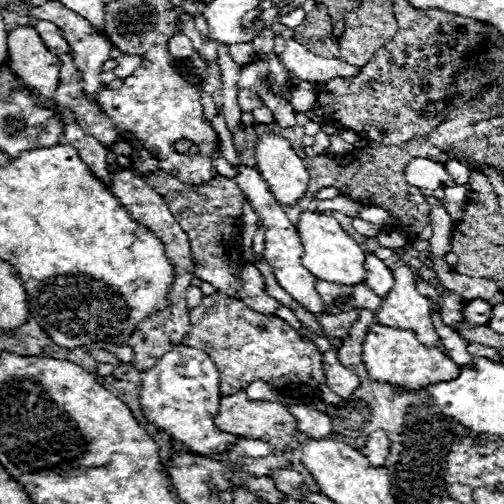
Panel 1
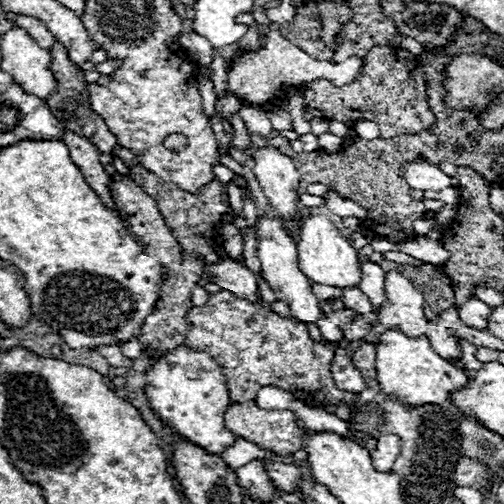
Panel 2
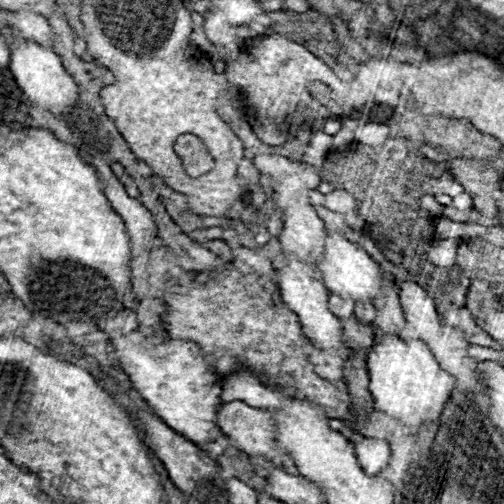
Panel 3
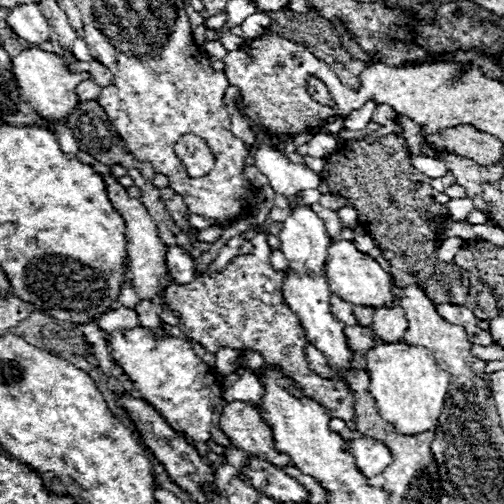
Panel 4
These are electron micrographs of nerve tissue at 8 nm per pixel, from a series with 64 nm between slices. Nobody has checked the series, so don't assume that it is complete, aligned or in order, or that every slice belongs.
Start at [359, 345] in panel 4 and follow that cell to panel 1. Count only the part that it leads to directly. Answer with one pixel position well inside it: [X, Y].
[338, 325]

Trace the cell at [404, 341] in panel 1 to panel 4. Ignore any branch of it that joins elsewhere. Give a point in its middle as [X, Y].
[408, 387]

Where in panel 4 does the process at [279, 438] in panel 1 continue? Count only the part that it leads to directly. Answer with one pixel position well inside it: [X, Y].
[242, 422]

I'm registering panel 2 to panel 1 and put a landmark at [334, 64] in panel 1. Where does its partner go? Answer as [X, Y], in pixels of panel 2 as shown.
[324, 61]

